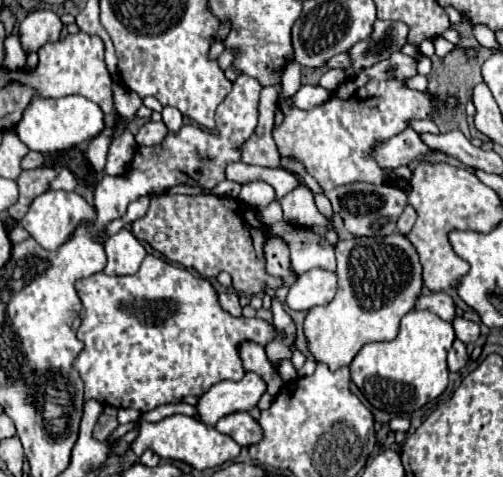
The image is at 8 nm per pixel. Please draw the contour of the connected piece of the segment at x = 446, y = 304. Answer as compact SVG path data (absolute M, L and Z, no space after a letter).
M423 292L415 302L415 310L431 310L447 322L455 318L455 304L445 292Z

